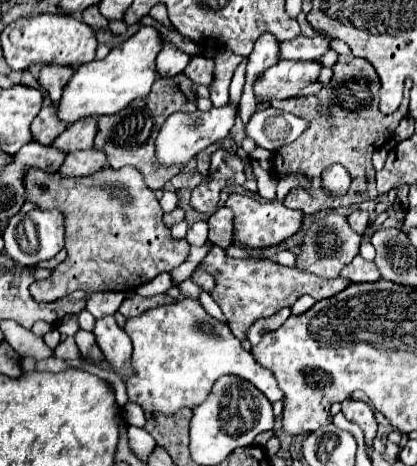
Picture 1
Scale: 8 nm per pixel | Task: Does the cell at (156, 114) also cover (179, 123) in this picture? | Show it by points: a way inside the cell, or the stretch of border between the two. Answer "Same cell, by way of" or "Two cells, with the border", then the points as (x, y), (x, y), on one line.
Two cells, with the border (179, 167), (177, 165), (164, 166), (156, 158), (155, 143), (164, 122), (172, 114), (178, 112), (194, 113), (197, 109)

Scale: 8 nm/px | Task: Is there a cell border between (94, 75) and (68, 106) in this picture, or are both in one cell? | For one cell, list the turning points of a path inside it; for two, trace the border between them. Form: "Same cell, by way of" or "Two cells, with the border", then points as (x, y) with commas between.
Same cell, by way of (85, 93)

